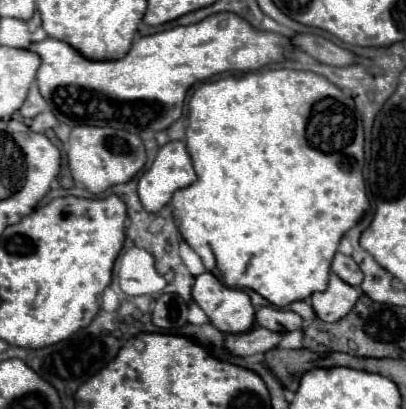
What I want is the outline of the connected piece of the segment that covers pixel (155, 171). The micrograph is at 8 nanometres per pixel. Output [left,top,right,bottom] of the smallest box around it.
[138,141,196,211]

